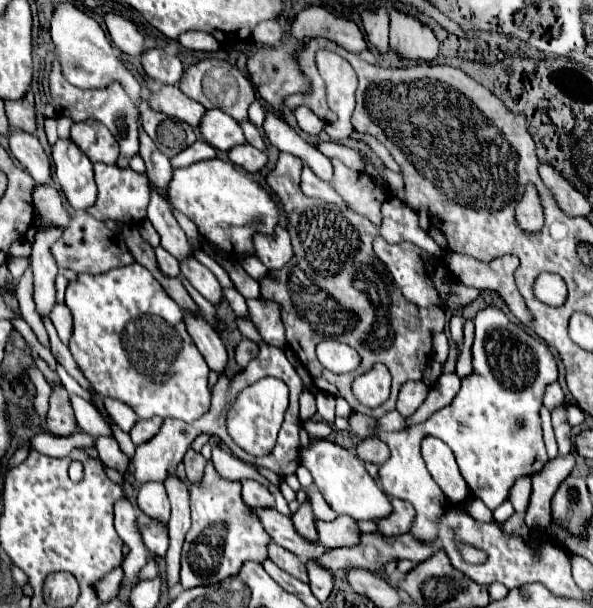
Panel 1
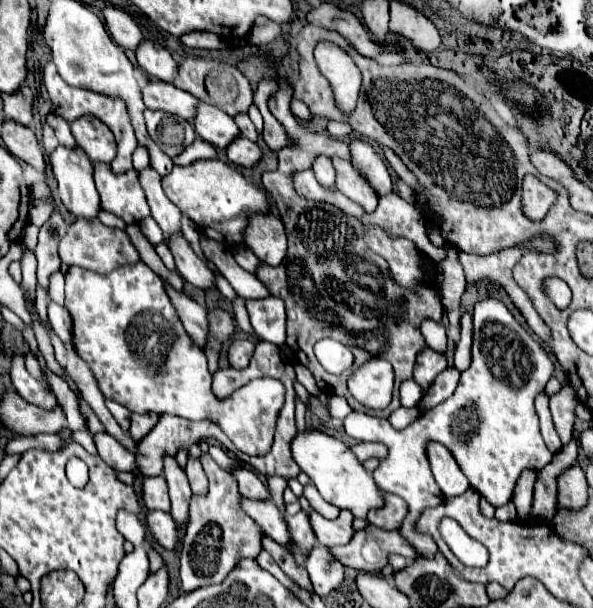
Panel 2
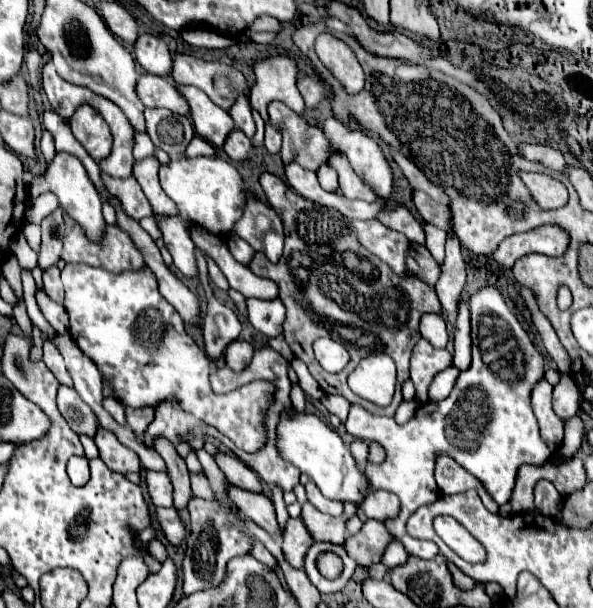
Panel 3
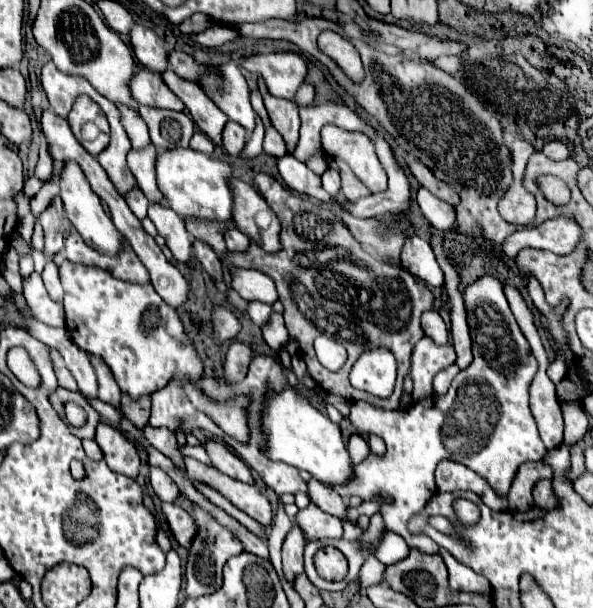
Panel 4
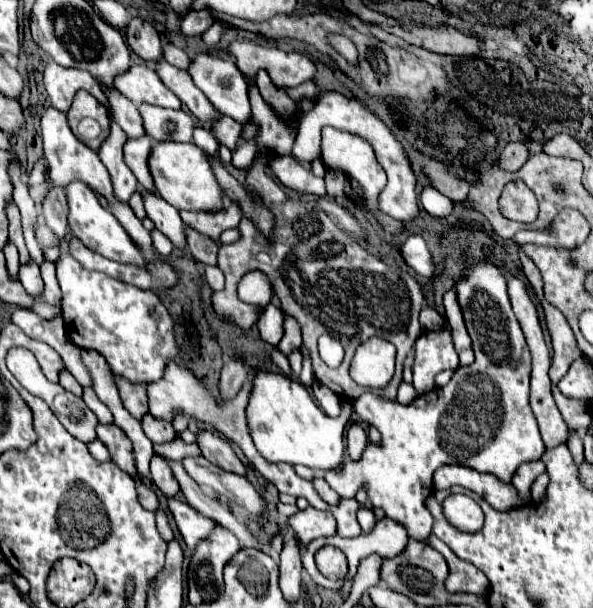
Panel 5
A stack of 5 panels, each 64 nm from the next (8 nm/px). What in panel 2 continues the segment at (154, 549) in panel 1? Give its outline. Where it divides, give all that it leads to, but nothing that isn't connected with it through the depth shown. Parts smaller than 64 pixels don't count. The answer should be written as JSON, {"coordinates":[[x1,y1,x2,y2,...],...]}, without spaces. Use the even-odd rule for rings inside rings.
{"coordinates":[[150,512,146,516,146,526,148,526,148,534,164,548,164,550,172,550,176,544,176,526,170,514,166,512]]}

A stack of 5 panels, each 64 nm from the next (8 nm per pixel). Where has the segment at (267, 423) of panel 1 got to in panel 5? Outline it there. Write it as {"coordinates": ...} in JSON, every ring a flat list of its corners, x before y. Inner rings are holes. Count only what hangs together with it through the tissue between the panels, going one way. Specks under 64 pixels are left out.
{"coordinates":[[64,254,56,262,56,274,62,288,62,316,64,316,68,336,76,346,84,350,100,352,116,376,126,378,132,384,146,386,162,378,166,364,176,362,178,366,184,366,174,336,174,320,154,290,140,290,136,286,128,286,120,280,108,278,106,274,100,274,96,270,86,270,70,254]]}

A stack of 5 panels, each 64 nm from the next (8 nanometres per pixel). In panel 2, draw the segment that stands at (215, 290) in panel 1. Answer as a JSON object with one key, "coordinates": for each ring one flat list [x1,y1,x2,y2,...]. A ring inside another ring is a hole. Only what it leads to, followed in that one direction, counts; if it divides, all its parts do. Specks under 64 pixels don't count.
{"coordinates":[[172,238,172,242,168,244,174,258,176,258,176,266,178,266,178,274,190,282,192,286,208,292,216,286,216,276,214,272,192,252,192,248,188,246,186,238]]}

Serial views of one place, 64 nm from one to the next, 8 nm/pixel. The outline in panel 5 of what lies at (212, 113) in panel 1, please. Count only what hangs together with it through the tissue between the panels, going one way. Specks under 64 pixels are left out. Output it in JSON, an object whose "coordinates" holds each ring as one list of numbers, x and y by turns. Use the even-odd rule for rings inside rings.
{"coordinates":[[160,60,154,64,160,80,182,100,182,104,200,120,200,122,214,122,218,118,218,110,212,102,200,92,188,72,170,66,168,62]]}

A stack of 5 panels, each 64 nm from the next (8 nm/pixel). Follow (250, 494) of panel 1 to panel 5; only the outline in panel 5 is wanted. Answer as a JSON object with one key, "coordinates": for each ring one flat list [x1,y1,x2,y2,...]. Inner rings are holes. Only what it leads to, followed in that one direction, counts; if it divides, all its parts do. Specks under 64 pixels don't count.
{"coordinates":[[200,432,198,434,198,446,202,450,202,456,210,460,212,464,220,466,222,470,246,476,246,466,240,462,240,458,234,454,228,440,222,440,214,432]]}

